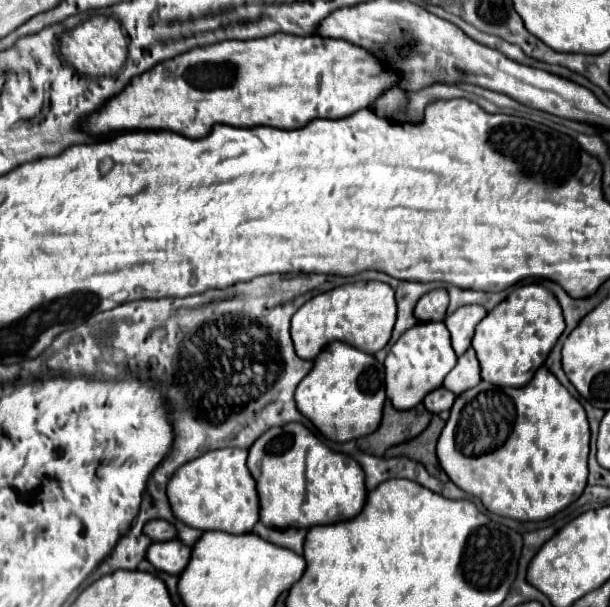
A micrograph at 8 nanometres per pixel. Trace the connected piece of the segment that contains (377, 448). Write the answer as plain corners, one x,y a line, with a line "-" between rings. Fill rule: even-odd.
386,401
380,427
376,429
376,433
370,433
368,437
358,439
356,441
358,449
372,455
384,455
388,447
420,435
428,427
430,419
432,419
432,413
426,411
424,405
418,405
410,411
398,411
392,407
390,401

